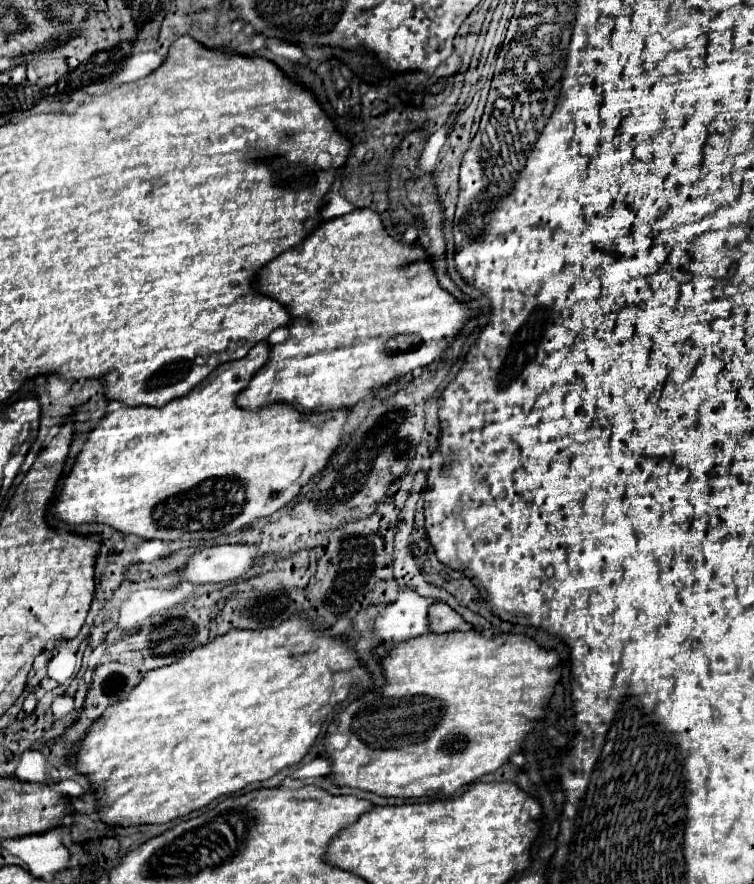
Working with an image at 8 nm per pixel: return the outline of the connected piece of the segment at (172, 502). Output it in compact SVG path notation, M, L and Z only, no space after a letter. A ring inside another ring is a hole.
M240 359L234 363L224 363L224 367L218 367L204 379L204 383L196 385L188 395L174 399L172 403L166 403L164 407L120 407L112 413L108 413L88 435L82 451L78 453L72 471L66 475L62 491L58 493L58 499L54 503L54 515L70 525L82 525L82 523L104 523L112 529L124 533L124 535L138 535L144 539L158 539L158 541L184 541L184 539L214 539L220 535L228 535L232 531L242 529L244 525L268 517L276 513L280 507L290 503L298 491L316 475L320 473L332 451L340 443L340 433L346 423L346 417L350 415L350 409L338 409L338 411L326 411L326 413L298 413L286 403L276 403L270 407L264 407L260 411L246 411L236 407L238 393L250 383L252 375L248 365L254 365L248 359Z

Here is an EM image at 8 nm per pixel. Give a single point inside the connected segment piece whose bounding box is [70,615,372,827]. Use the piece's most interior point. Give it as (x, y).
(231, 713)

